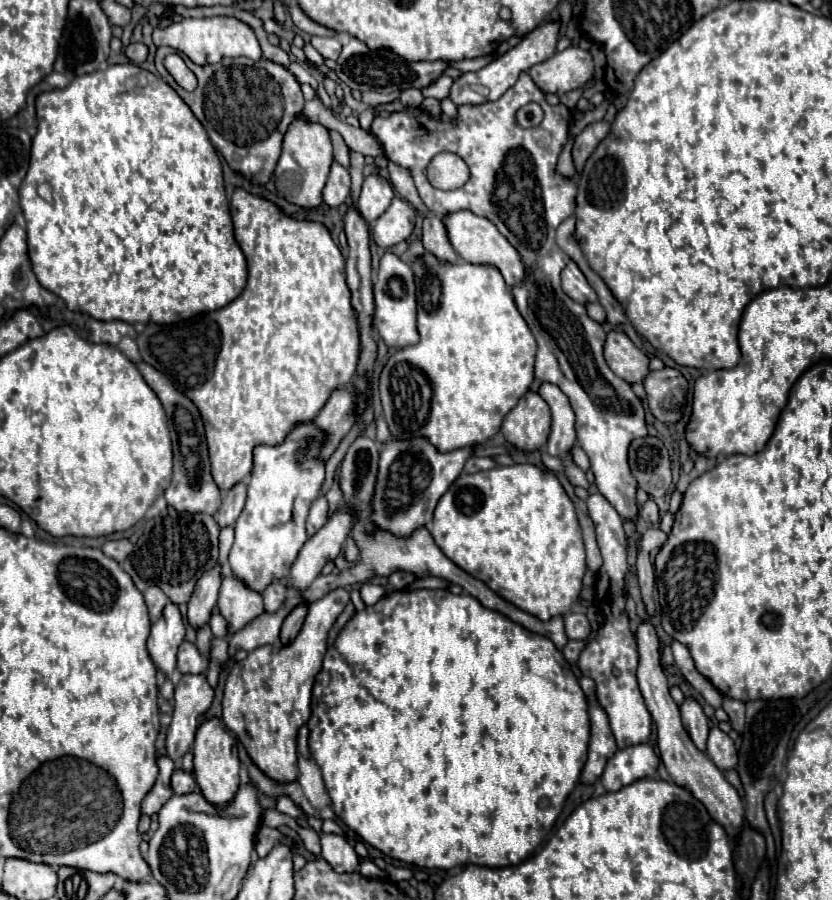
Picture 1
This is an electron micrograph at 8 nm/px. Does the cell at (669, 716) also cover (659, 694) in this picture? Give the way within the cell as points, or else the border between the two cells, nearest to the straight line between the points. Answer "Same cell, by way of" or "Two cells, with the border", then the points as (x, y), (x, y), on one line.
Same cell, by way of (662, 705)

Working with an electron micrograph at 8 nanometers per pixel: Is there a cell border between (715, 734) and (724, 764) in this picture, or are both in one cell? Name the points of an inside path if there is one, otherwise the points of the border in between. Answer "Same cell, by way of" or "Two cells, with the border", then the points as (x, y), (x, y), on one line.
Same cell, by way of (713, 753)

